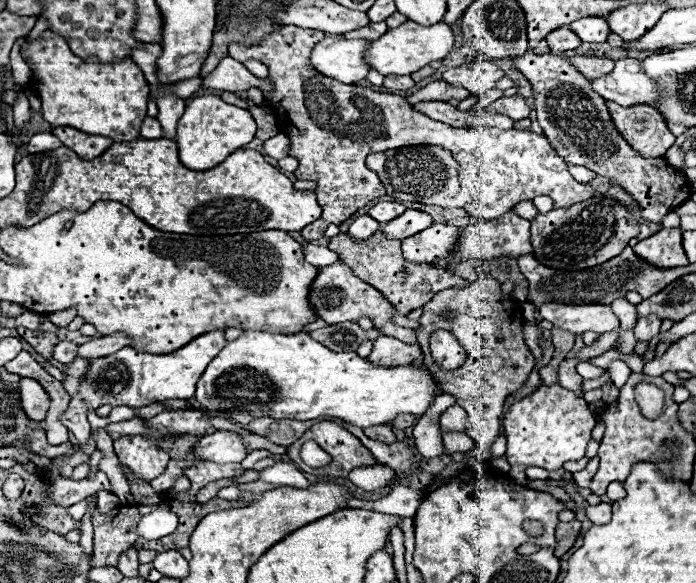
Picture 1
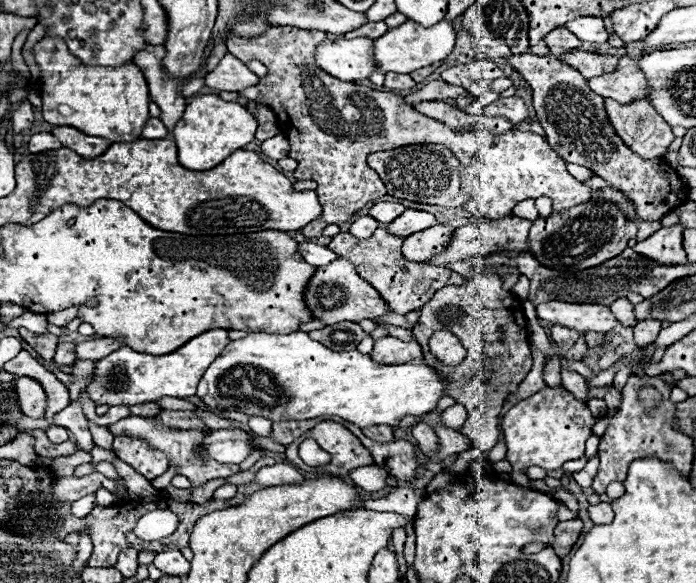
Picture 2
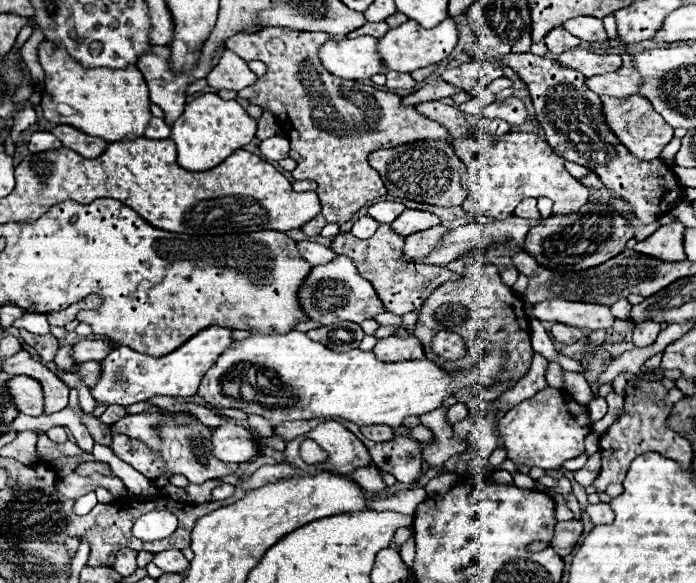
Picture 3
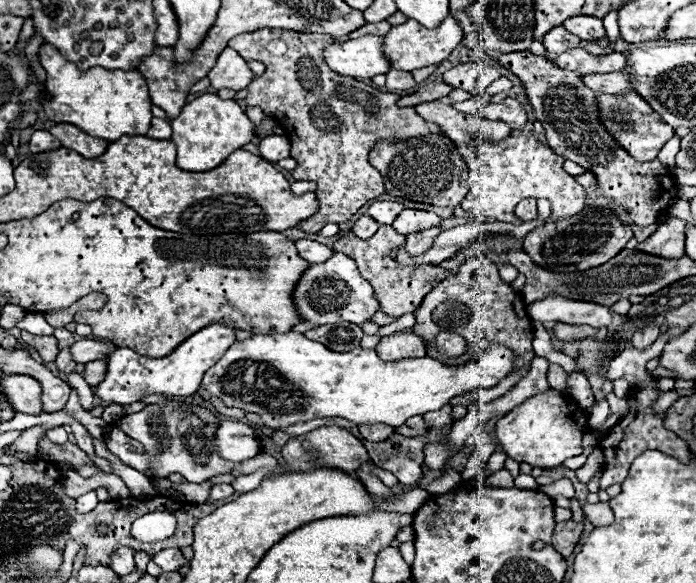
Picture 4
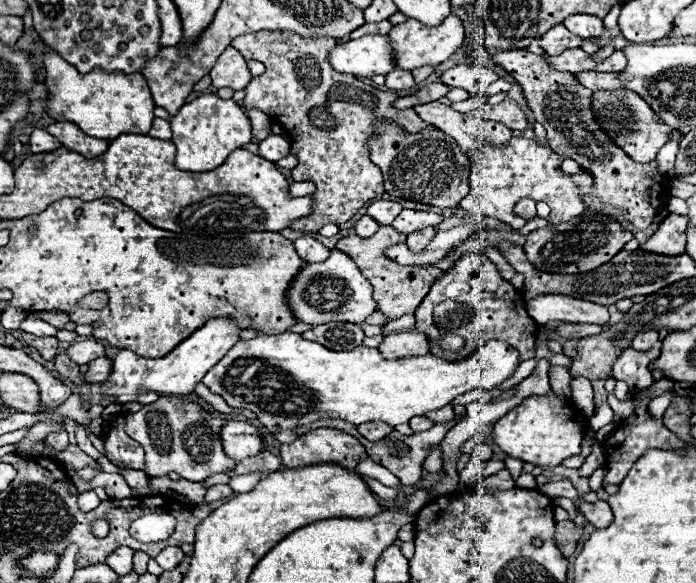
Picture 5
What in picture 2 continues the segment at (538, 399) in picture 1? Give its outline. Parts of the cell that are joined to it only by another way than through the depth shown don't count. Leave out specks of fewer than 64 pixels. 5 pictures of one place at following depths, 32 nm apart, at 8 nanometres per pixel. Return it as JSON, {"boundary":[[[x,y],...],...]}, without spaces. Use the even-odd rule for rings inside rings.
{"boundary":[[[546,386],[534,396],[512,406],[500,420],[500,430],[508,448],[506,460],[510,460],[514,466],[511,476],[513,483],[529,488],[531,480],[522,470],[530,466],[540,466],[544,470],[558,470],[562,468],[564,462],[582,458],[584,442],[592,434],[592,426],[594,418],[588,406],[576,400],[568,390],[560,386],[558,388]]]}

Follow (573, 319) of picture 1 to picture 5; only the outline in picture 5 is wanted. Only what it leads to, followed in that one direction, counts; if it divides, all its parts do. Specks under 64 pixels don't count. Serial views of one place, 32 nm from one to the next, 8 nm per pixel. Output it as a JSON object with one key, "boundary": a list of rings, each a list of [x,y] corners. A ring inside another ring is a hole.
{"boundary":[[[562,294],[536,296],[526,302],[528,314],[540,322],[568,322],[568,324],[608,324],[608,308]]]}

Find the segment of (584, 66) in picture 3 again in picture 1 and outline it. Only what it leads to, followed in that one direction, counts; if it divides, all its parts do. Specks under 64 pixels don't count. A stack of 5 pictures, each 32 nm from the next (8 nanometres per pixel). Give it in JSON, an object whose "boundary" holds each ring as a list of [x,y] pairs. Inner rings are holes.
{"boundary":[[[576,54],[568,58],[568,62],[574,64],[588,80],[600,78],[602,74],[610,74],[616,64],[616,60],[612,58],[598,58],[598,56],[586,56],[586,54]],[[600,64],[606,64],[606,66],[600,66]]]}

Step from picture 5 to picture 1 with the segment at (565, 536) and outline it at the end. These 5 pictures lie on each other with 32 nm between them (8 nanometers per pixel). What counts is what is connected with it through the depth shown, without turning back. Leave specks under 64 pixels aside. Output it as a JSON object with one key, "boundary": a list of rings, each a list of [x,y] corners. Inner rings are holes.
{"boundary":[[[570,520],[570,522],[560,522],[558,524],[558,528],[556,528],[556,550],[554,550],[554,554],[558,558],[564,556],[572,548],[572,544],[578,538],[580,528],[582,528],[580,520]]]}

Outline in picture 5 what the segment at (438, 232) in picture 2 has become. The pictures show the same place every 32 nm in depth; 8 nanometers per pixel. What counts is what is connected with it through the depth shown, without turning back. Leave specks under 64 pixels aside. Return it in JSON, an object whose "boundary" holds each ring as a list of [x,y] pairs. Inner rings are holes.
{"boundary":[[[434,228],[418,230],[418,232],[414,232],[414,234],[408,234],[406,244],[408,244],[414,252],[420,252],[420,250],[424,250],[424,248],[428,246],[428,242],[434,238],[434,234],[436,234],[436,230],[434,230]]]}

